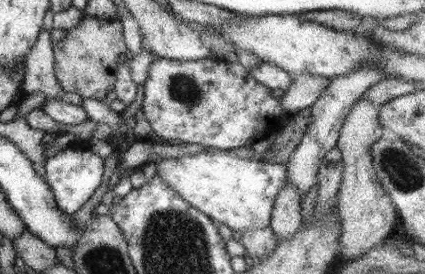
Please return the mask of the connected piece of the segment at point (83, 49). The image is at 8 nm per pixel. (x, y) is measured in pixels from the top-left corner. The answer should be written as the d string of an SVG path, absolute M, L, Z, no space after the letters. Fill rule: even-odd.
M84 16L79 25L67 30L65 37L54 42L54 74L65 92L78 93L82 98L104 100L121 77L119 62L130 56L123 41L122 24L119 21Z

